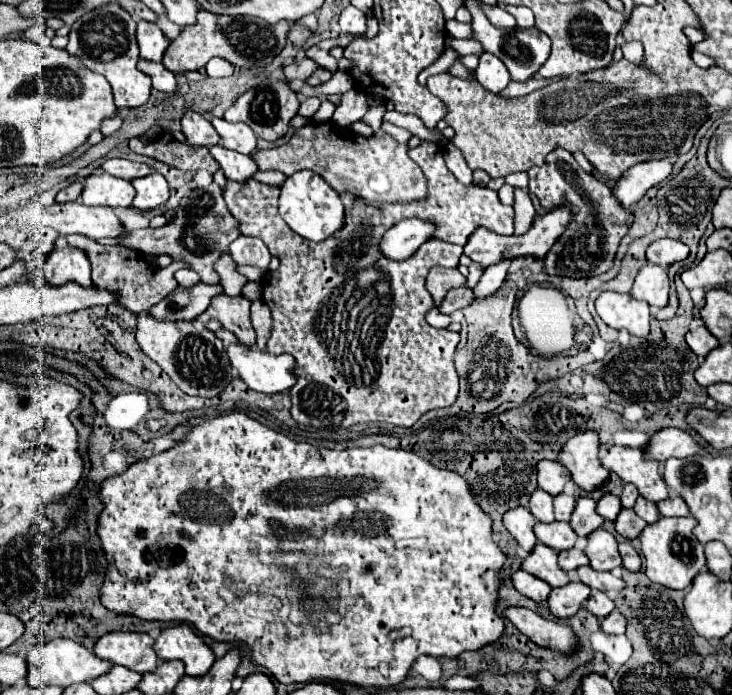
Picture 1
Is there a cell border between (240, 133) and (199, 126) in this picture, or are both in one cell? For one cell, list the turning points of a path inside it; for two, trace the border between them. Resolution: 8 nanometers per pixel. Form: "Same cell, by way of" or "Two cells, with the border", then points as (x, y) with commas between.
Two cells, with the border (210, 118), (211, 124), (213, 124), (215, 130), (217, 130), (219, 136), (221, 137), (222, 142), (220, 143), (220, 145)

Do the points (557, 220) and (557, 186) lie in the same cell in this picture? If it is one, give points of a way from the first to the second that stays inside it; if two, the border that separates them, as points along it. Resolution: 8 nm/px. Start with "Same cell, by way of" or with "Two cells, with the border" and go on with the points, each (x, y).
Two cells, with the border (551, 247), (555, 244), (557, 238), (560, 238), (561, 234), (565, 233), (572, 214), (568, 206), (559, 206), (552, 212), (545, 214)

